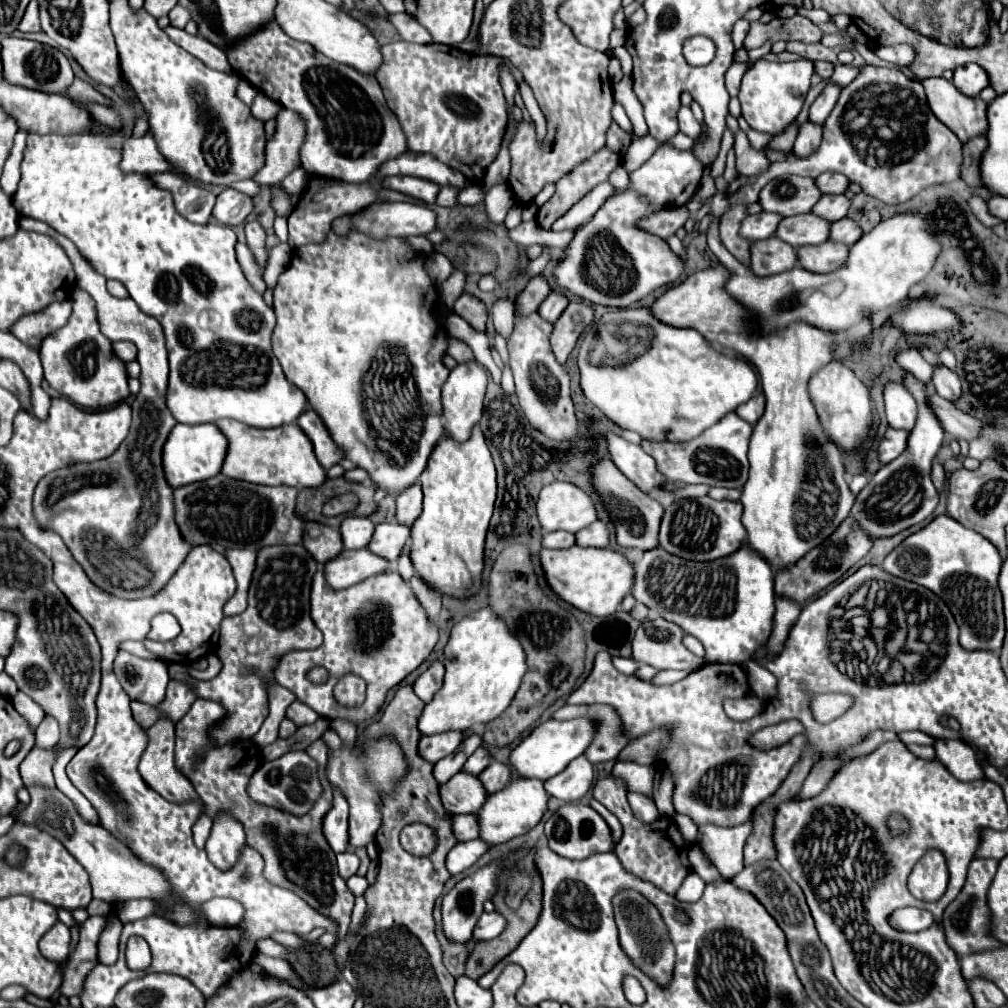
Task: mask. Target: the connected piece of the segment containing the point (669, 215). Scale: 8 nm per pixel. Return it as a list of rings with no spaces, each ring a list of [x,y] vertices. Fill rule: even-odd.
[[[685,206],[674,207],[674,209],[666,209],[658,215],[650,215],[646,219],[642,219],[642,225],[646,231],[660,235],[662,239],[668,239],[670,235],[674,235],[680,227],[684,227],[684,223],[690,219],[690,211]]]

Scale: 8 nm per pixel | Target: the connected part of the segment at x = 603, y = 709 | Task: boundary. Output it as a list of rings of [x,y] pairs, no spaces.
[[[564,705],[552,717],[558,721],[582,717],[582,719],[588,719],[594,723],[594,727],[596,727],[594,739],[588,745],[588,749],[584,751],[584,755],[590,763],[612,761],[612,759],[616,759],[618,751],[628,745],[628,741],[620,733],[618,715],[614,715],[612,707],[606,707],[606,705]]]

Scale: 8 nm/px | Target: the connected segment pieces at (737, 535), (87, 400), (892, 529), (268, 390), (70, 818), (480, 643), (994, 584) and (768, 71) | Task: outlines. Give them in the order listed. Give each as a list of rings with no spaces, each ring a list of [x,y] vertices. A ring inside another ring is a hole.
[[[710,497],[674,501],[662,517],[660,547],[690,561],[710,561],[718,559],[720,555],[730,555],[730,551],[736,551],[746,541],[746,529],[740,517],[740,501],[714,501]]]
[[[76,289],[72,301],[74,307],[70,321],[42,341],[40,359],[44,367],[44,379],[60,395],[66,395],[70,401],[82,407],[98,409],[116,405],[130,395],[124,363],[112,353],[110,341],[98,329],[94,299],[90,299],[86,291]]]
[[[908,371],[904,373],[902,381],[904,381],[904,387],[912,393],[912,397],[918,403],[916,425],[910,431],[904,453],[900,457],[896,457],[894,461],[890,461],[888,465],[882,465],[882,469],[878,469],[878,473],[872,477],[872,481],[858,493],[852,513],[850,513],[854,519],[858,519],[862,529],[866,529],[866,531],[870,531],[870,535],[874,535],[874,539],[896,535],[896,533],[924,521],[926,517],[930,517],[934,513],[934,509],[940,501],[940,495],[930,479],[930,469],[932,469],[932,461],[934,461],[938,449],[942,447],[944,429],[930,405],[928,383],[916,379]]]
[[[30,133],[22,159],[22,179],[12,197],[14,207],[20,215],[44,221],[68,237],[100,275],[124,283],[138,307],[160,321],[170,359],[166,405],[178,423],[236,419],[258,429],[294,423],[306,407],[306,397],[286,381],[272,353],[270,337],[276,317],[242,275],[234,255],[236,233],[224,225],[190,223],[174,209],[170,191],[154,187],[146,175],[122,173],[118,169],[122,141],[122,133],[116,133],[114,139]]]
[[[30,785],[28,791],[30,791],[30,803],[16,817],[18,823],[40,827],[42,831],[56,837],[74,855],[74,859],[84,867],[89,875],[91,887],[97,888],[103,885],[103,889],[92,889],[94,899],[113,902],[138,899],[138,897],[164,899],[170,895],[170,885],[158,869],[136,859],[132,851],[128,851],[126,845],[120,845],[100,825],[92,825],[86,819],[82,819],[80,813],[76,811],[76,805],[58,787]]]
[[[490,607],[464,617],[452,627],[444,647],[444,667],[444,683],[432,701],[426,703],[418,719],[418,731],[422,735],[468,731],[472,725],[496,719],[514,699],[526,671],[520,643],[510,635],[508,627],[498,621]]]
[[[938,515],[924,529],[904,539],[882,563],[894,577],[914,581],[942,597],[960,627],[960,643],[972,649],[1000,651],[1004,639],[1002,595],[998,589],[1002,557],[998,549],[980,533],[962,527],[948,515]]]
[[[808,59],[788,61],[788,63],[772,63],[772,61],[758,61],[750,67],[742,79],[740,87],[740,103],[742,103],[742,117],[748,121],[752,129],[766,131],[766,133],[782,133],[782,129],[792,123],[804,107],[810,77],[814,73],[814,63]]]

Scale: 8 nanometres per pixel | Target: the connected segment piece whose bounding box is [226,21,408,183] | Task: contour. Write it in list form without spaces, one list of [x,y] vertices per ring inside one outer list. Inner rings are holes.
[[[276,21],[266,31],[242,39],[226,55],[236,75],[250,81],[270,99],[278,99],[278,103],[282,95],[282,105],[298,111],[306,119],[308,137],[302,145],[302,167],[308,173],[364,183],[386,159],[400,157],[408,151],[402,125],[388,109],[376,77],[326,59],[314,47],[288,37]]]

